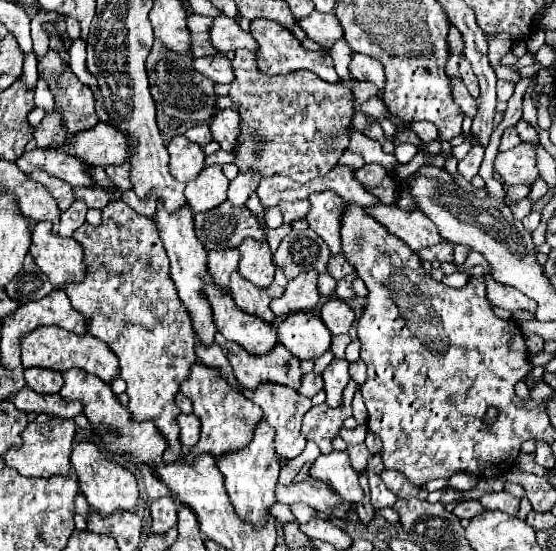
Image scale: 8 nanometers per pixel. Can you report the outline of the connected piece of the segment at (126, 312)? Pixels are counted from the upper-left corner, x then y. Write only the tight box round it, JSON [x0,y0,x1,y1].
[62,201,196,463]

